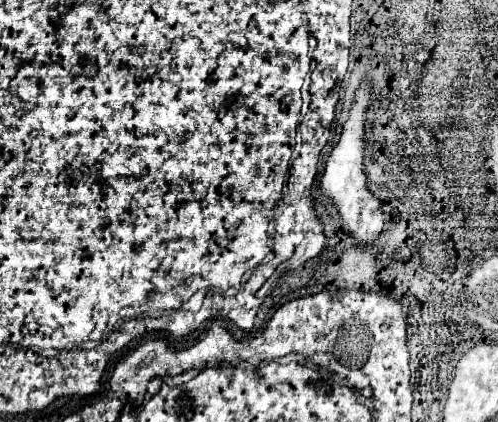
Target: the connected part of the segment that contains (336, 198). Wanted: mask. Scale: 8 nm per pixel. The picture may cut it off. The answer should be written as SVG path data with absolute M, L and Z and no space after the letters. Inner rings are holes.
M365 79L361 89L357 91L357 99L355 99L355 103L351 107L351 115L349 115L347 123L343 125L341 141L333 149L333 153L331 153L329 161L327 161L325 175L321 179L321 191L323 191L323 195L335 205L337 213L341 215L345 231L351 237L355 237L357 245L371 245L381 235L384 226L381 200L375 199L373 193L365 187L365 179L367 177L363 173L363 149L365 149L363 121L365 121L365 111L367 111L369 97L371 97L369 91L371 91L371 85L369 85L369 79Z

